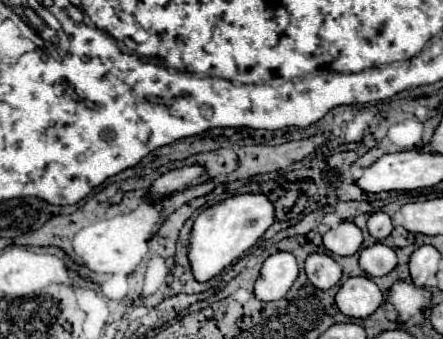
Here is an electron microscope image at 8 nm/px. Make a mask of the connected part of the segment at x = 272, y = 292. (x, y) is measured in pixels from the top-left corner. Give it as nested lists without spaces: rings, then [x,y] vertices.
[[[278,252],[266,258],[256,280],[254,294],[262,302],[282,300],[298,278],[298,264],[290,252]]]

